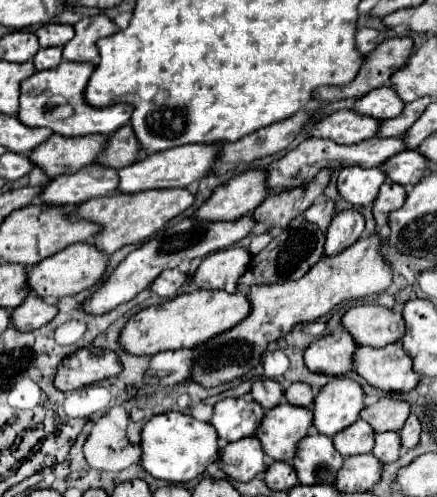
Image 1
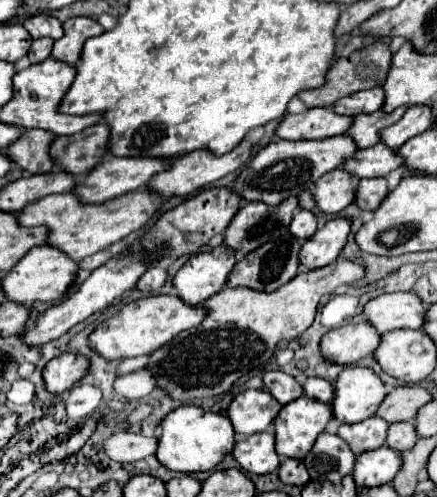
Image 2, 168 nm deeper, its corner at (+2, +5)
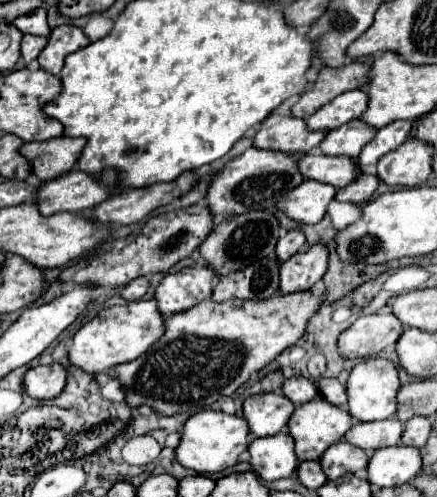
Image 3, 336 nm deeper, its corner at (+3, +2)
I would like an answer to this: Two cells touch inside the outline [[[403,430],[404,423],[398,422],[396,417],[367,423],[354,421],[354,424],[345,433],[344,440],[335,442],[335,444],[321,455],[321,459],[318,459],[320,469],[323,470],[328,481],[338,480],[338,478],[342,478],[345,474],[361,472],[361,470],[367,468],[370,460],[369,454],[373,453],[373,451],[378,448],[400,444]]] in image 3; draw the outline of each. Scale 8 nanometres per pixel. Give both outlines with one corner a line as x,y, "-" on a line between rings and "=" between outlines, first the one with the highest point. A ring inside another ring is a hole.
396,417
367,423
354,421
344,439
371,454
378,448
400,444
403,430
404,423
398,422
=
345,439
335,442
321,455
321,459
318,459
320,469
323,470
328,481
338,480
345,474
355,474
365,470
369,460
366,450
349,444

